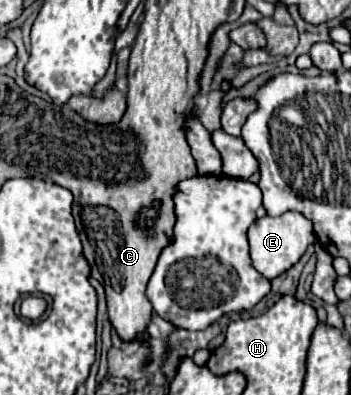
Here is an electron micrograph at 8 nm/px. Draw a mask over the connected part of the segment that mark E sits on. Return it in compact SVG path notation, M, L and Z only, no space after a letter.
M287 211L279 217L265 215L249 227L249 245L251 245L253 267L267 279L275 279L277 275L291 269L313 241L315 241L315 235L313 235L311 221L305 219L297 211Z

